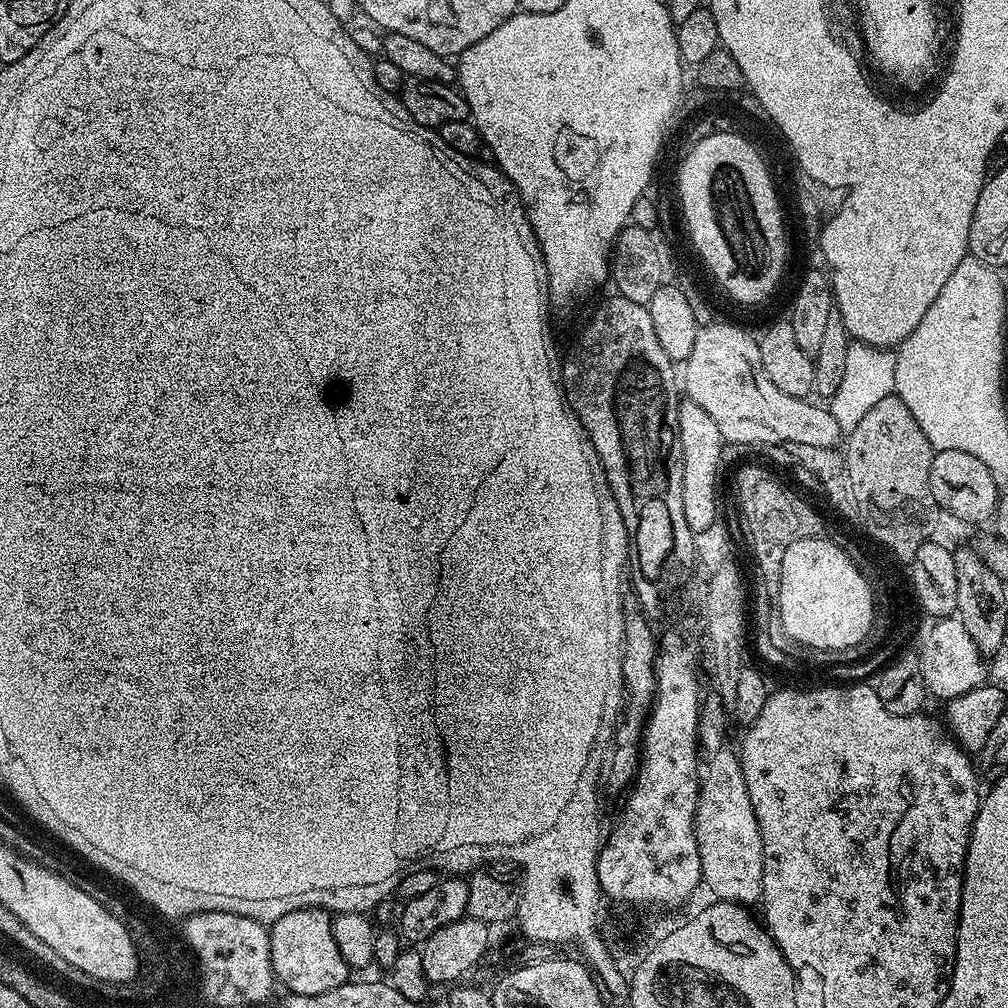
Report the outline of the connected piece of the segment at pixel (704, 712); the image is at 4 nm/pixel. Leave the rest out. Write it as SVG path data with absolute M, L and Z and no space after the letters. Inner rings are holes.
M718 699L703 701L698 726L700 793L696 803L696 841L702 862L700 878L703 887L708 887L716 900L752 906L764 891L764 847L737 749L728 745L728 724L724 719L726 713Z

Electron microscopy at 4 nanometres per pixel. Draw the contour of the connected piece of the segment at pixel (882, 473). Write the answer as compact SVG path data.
M895 393L887 395L858 422L854 430L847 433L844 444L847 444L844 457L849 484L856 494L864 520L870 524L870 530L878 538L884 538L886 544L890 544L898 554L916 554L918 548L935 535L933 533L942 519L942 513L930 490L930 466L933 465L936 449L926 438L914 414L900 396Z

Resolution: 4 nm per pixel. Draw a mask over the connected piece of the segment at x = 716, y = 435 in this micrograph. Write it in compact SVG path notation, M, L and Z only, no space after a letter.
M684 398L678 410L678 434L680 435L680 457L682 458L682 510L686 514L686 526L692 533L706 531L715 520L717 503L721 497L716 493L716 479L720 476L720 455L726 449L726 442L721 438L718 425L711 420L710 414L698 406L698 402Z

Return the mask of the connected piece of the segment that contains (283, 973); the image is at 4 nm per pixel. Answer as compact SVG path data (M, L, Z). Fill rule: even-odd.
M299 908L271 921L268 938L272 972L288 992L323 994L350 979L350 969L332 934L333 917L324 908Z

